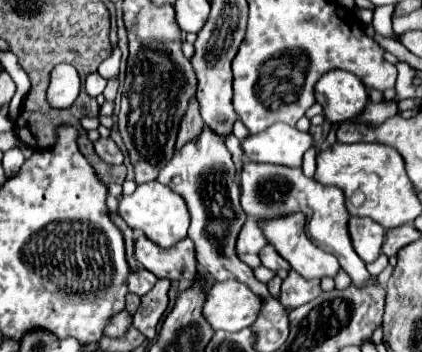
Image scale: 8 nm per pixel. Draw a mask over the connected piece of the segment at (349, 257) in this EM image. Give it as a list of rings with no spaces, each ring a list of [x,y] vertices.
[[[247,162],[243,166],[241,174],[241,206],[245,214],[261,220],[275,218],[275,216],[285,216],[291,212],[303,212],[307,214],[307,232],[311,240],[321,248],[333,254],[341,268],[351,276],[351,280],[361,286],[367,278],[367,268],[361,262],[361,258],[355,254],[347,230],[349,222],[349,212],[345,206],[345,196],[341,188],[335,186],[323,186],[313,178],[303,176],[301,170],[291,170],[285,166],[267,166],[267,164],[257,164],[257,162]]]

